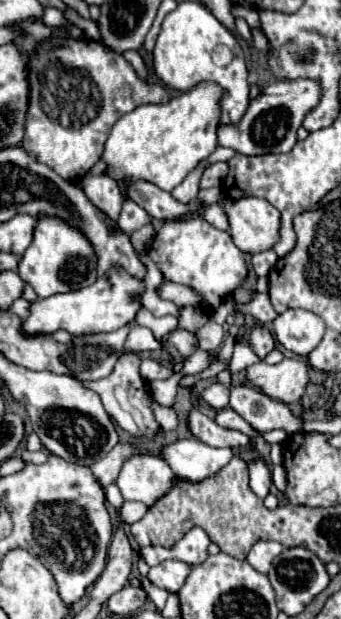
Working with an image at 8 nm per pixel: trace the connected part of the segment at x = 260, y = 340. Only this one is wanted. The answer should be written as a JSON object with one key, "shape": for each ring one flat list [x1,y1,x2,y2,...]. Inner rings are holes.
{"shape":[[254,327,254,329,250,329,250,331,246,333,246,341,248,341,250,349,252,349,260,359,264,359,264,357,274,349,274,339,272,339,270,331,264,329,264,327]]}

